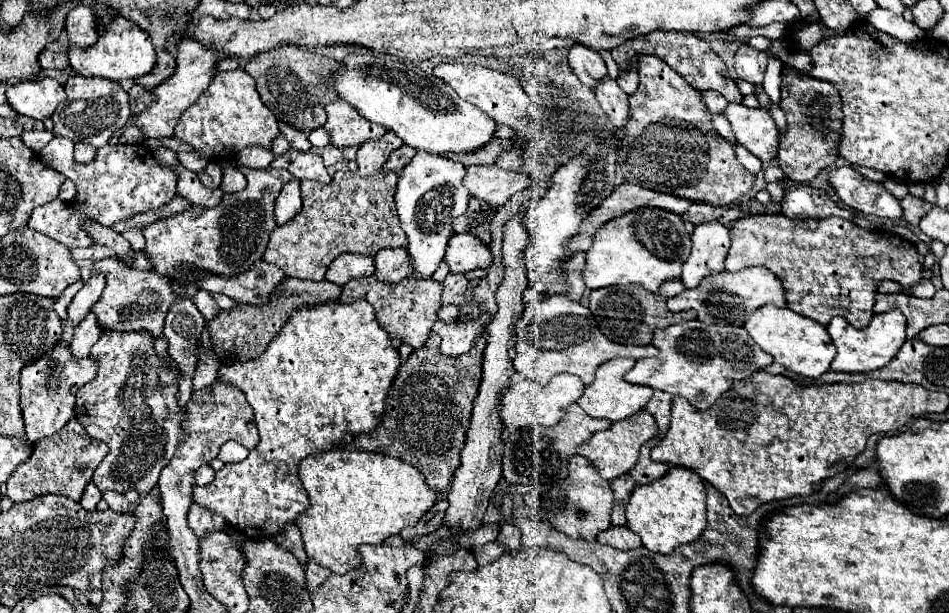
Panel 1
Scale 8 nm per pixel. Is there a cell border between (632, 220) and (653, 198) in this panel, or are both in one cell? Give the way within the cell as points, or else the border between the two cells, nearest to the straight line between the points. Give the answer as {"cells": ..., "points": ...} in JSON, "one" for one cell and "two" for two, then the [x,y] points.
{"cells":"two","points":[[584,252],[591,247],[593,235],[601,225],[607,224],[617,217],[622,217],[627,211],[644,207],[661,208],[681,216]]}

